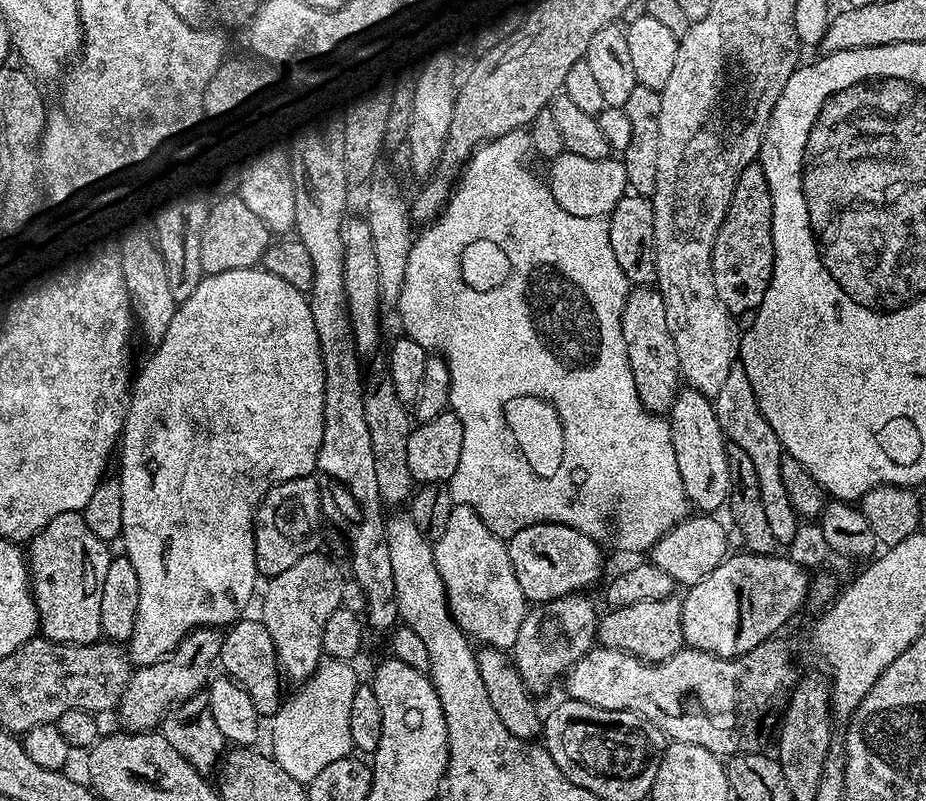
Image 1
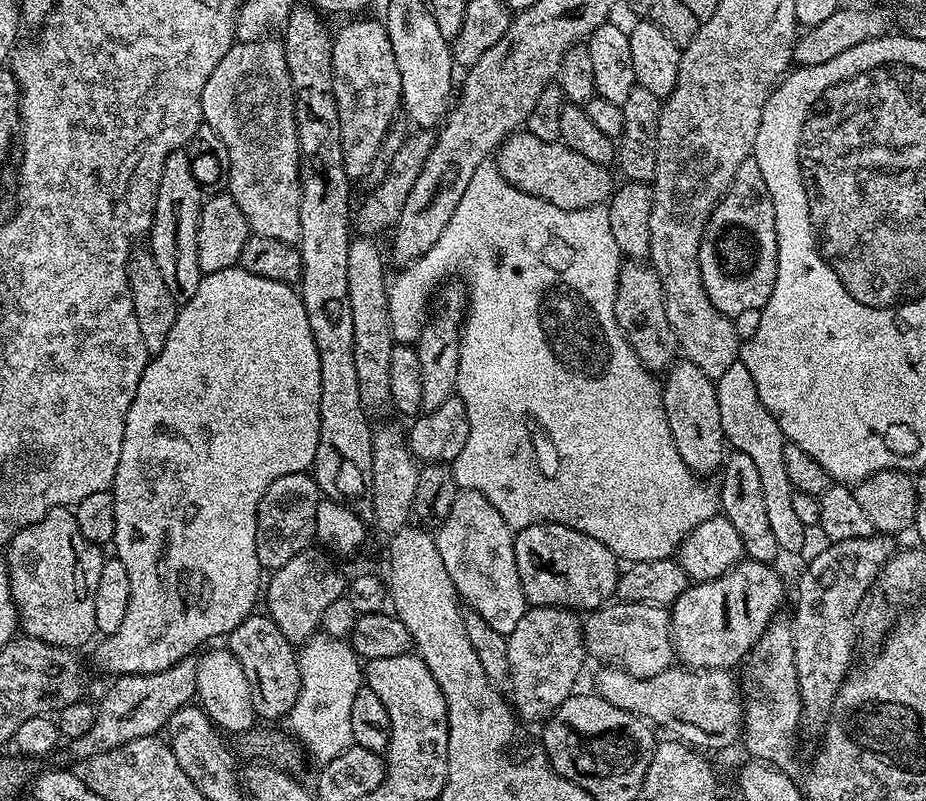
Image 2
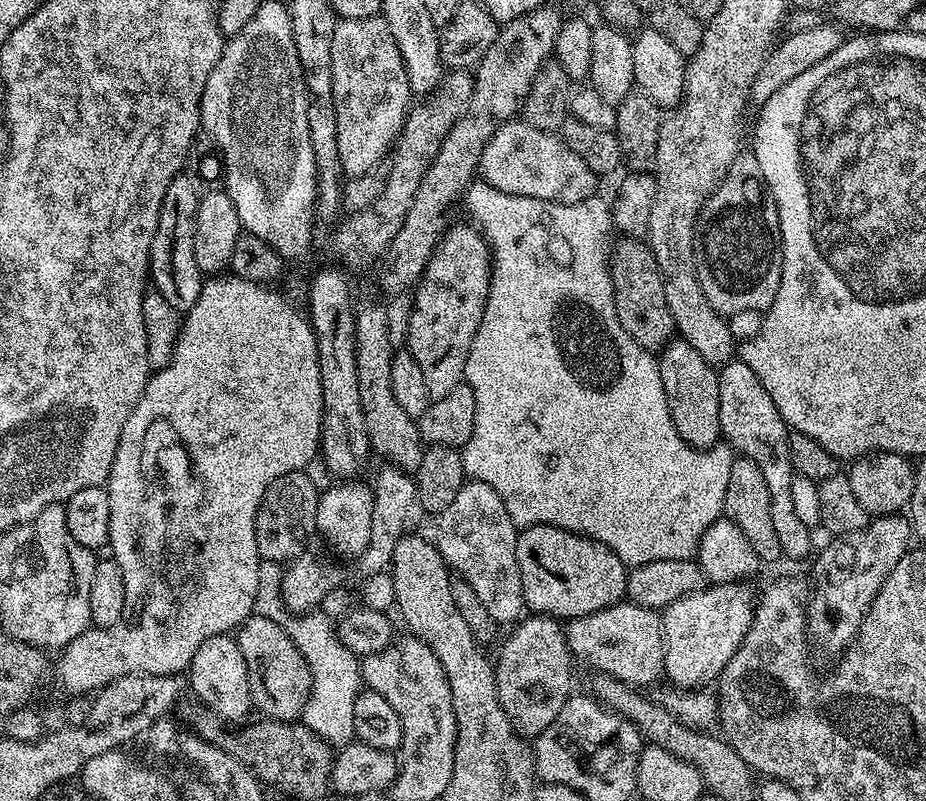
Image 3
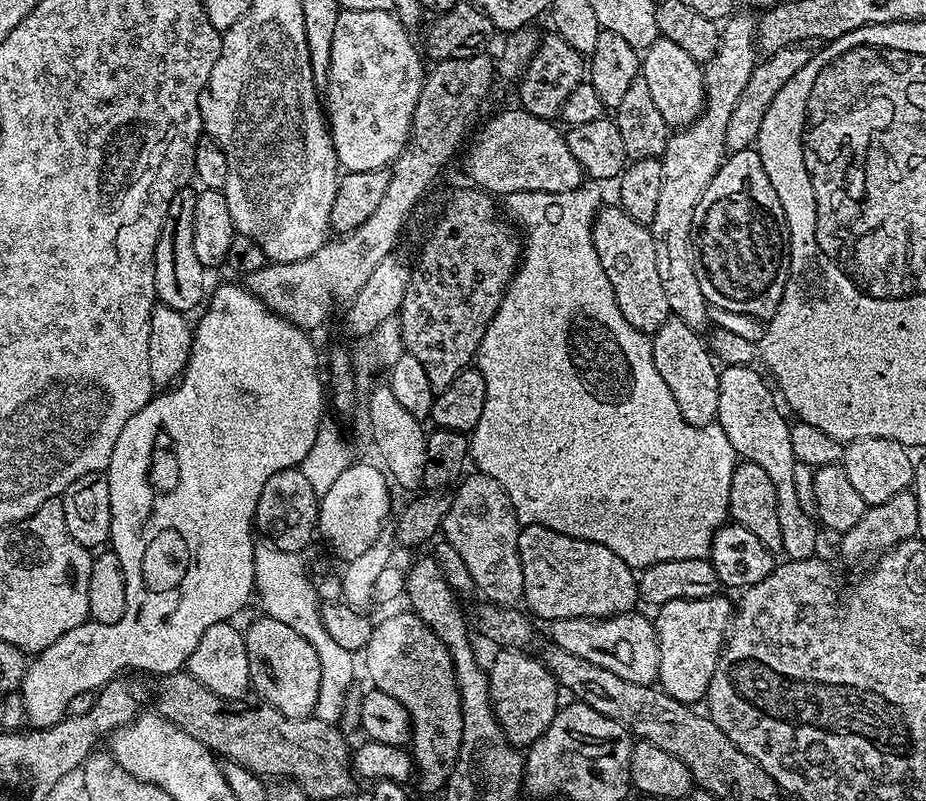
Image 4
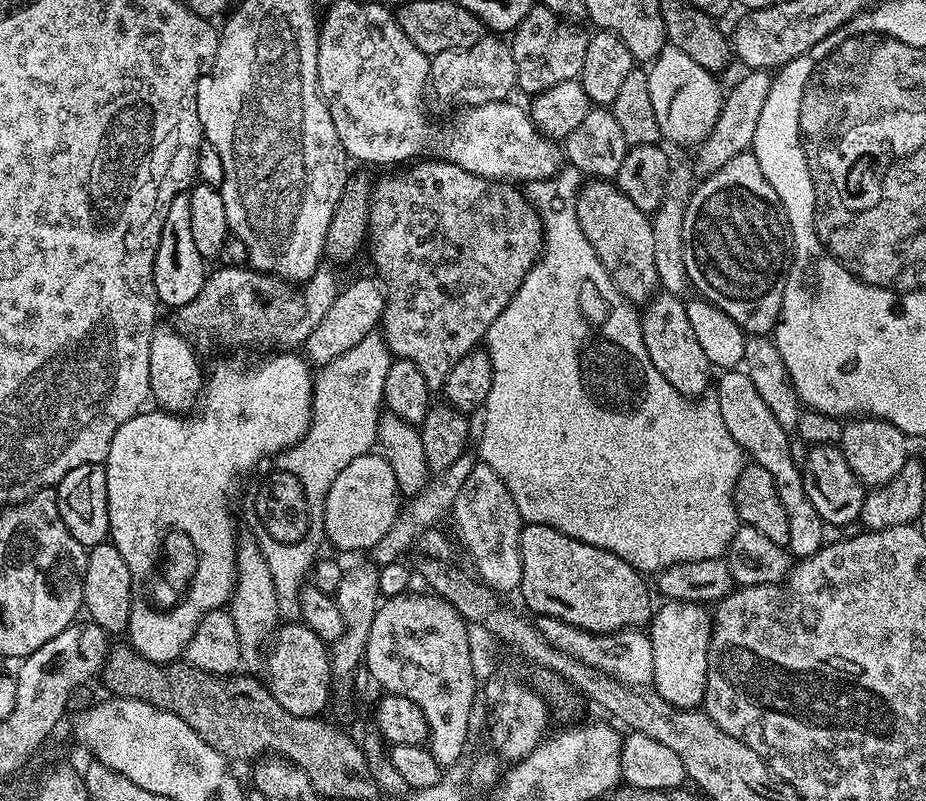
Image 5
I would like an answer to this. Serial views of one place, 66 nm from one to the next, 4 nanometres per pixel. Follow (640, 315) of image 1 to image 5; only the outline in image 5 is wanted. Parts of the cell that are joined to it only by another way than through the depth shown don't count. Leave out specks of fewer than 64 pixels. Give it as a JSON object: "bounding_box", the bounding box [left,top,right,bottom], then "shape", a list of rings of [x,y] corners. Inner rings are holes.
{"bounding_box":[576,178,658,306],"shape":[[[604,178],[593,179],[581,187],[576,197],[576,213],[586,242],[594,246],[594,254],[606,266],[606,274],[610,274],[614,286],[633,306],[647,304],[658,291],[654,230],[649,213],[638,210],[615,183]]]}

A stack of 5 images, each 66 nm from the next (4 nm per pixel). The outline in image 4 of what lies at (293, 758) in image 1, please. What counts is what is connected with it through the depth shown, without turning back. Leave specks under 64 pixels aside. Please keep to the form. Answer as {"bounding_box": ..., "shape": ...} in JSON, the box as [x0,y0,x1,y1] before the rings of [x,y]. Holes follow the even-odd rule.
{"bounding_box":[253,538,355,723],"shape":[[[263,538],[253,545],[255,550],[255,595],[263,609],[261,611],[286,626],[293,627],[301,634],[310,646],[314,647],[321,667],[321,685],[318,690],[318,702],[315,704],[315,715],[328,723],[337,723],[346,704],[348,690],[354,680],[355,655],[343,649],[327,633],[322,625],[321,603],[315,583],[311,582],[306,570],[306,556],[298,552],[284,551]]]}

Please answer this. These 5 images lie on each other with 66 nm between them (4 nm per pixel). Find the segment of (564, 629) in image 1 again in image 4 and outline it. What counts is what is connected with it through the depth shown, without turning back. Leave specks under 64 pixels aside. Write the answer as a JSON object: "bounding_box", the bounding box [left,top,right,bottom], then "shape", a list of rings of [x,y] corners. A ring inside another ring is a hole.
{"bounding_box":[486,648,558,750],"shape":[[[505,648],[497,653],[492,665],[489,663],[486,668],[492,709],[506,738],[515,747],[524,750],[544,733],[550,722],[554,722],[558,711],[558,685],[551,670],[527,651]]]}

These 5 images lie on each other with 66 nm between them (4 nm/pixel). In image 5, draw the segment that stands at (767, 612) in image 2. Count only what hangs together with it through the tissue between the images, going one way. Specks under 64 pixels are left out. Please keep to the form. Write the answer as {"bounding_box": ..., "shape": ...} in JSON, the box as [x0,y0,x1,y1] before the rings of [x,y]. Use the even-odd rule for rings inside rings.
{"bounding_box":[647,600,713,709],"shape":[[[670,600],[653,611],[647,629],[654,646],[654,678],[651,687],[666,702],[679,708],[699,709],[704,703],[708,681],[708,651],[712,637],[713,613],[703,604]]]}

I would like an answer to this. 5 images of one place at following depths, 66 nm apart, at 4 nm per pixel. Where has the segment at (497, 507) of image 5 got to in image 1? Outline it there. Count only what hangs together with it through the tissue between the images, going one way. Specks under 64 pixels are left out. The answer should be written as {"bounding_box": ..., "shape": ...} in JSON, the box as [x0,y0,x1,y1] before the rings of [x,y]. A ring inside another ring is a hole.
{"bounding_box":[432,504,530,649],"shape":[[[458,504],[450,510],[446,530],[435,540],[432,553],[448,591],[448,608],[457,626],[473,641],[480,640],[476,642],[481,645],[512,649],[530,604],[524,599],[518,578],[514,578],[507,543],[493,534],[474,509]]]}

